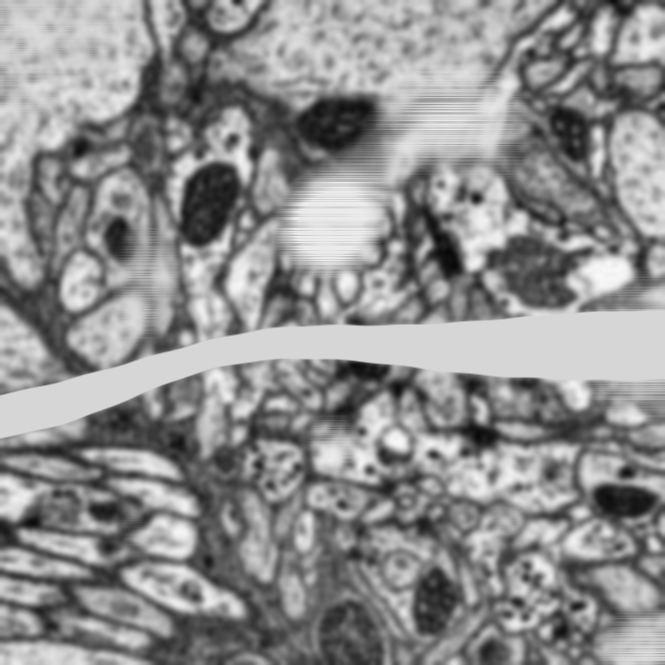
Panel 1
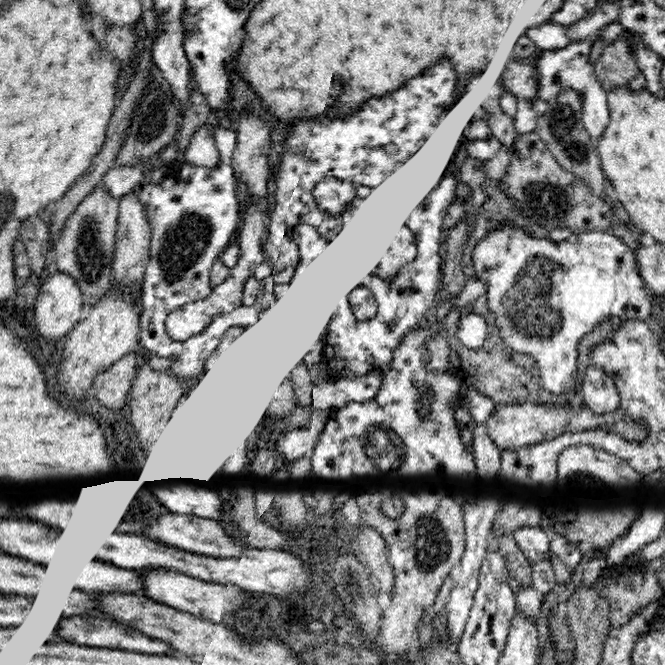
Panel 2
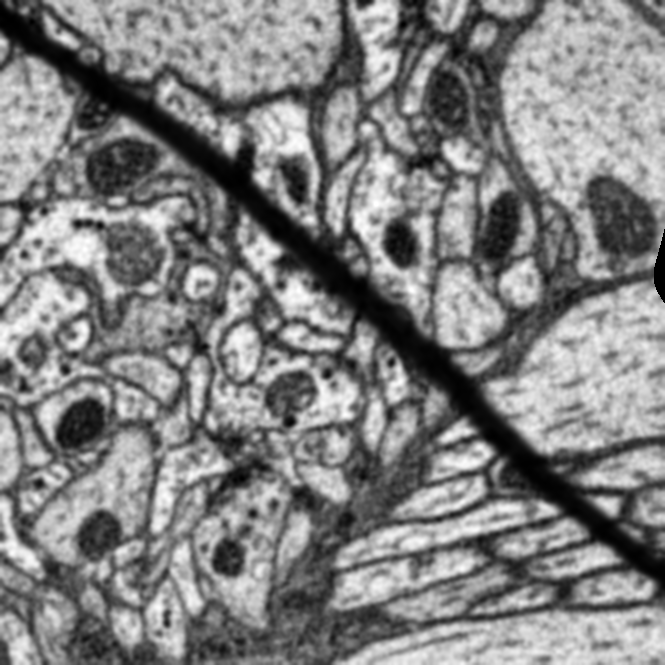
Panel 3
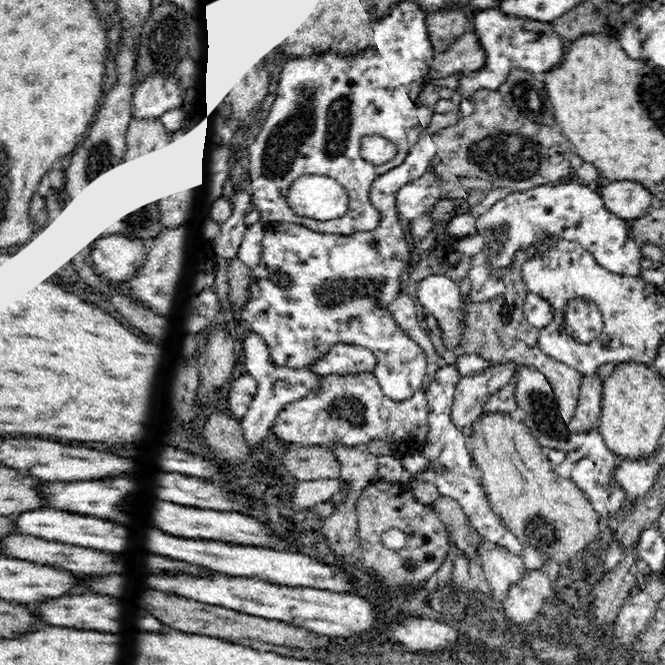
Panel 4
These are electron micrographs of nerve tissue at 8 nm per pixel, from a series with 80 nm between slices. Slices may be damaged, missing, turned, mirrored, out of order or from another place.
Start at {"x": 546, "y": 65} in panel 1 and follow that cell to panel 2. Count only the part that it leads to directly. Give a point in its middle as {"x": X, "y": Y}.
{"x": 520, "y": 79}

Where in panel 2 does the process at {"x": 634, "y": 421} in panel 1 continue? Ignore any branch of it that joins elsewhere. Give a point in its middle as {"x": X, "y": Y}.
{"x": 598, "y": 392}

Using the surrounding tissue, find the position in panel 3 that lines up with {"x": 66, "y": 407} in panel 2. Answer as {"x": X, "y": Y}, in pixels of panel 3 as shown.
{"x": 516, "y": 381}

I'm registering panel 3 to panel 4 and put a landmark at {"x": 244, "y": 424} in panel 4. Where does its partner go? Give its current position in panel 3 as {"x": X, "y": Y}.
{"x": 384, "y": 398}

